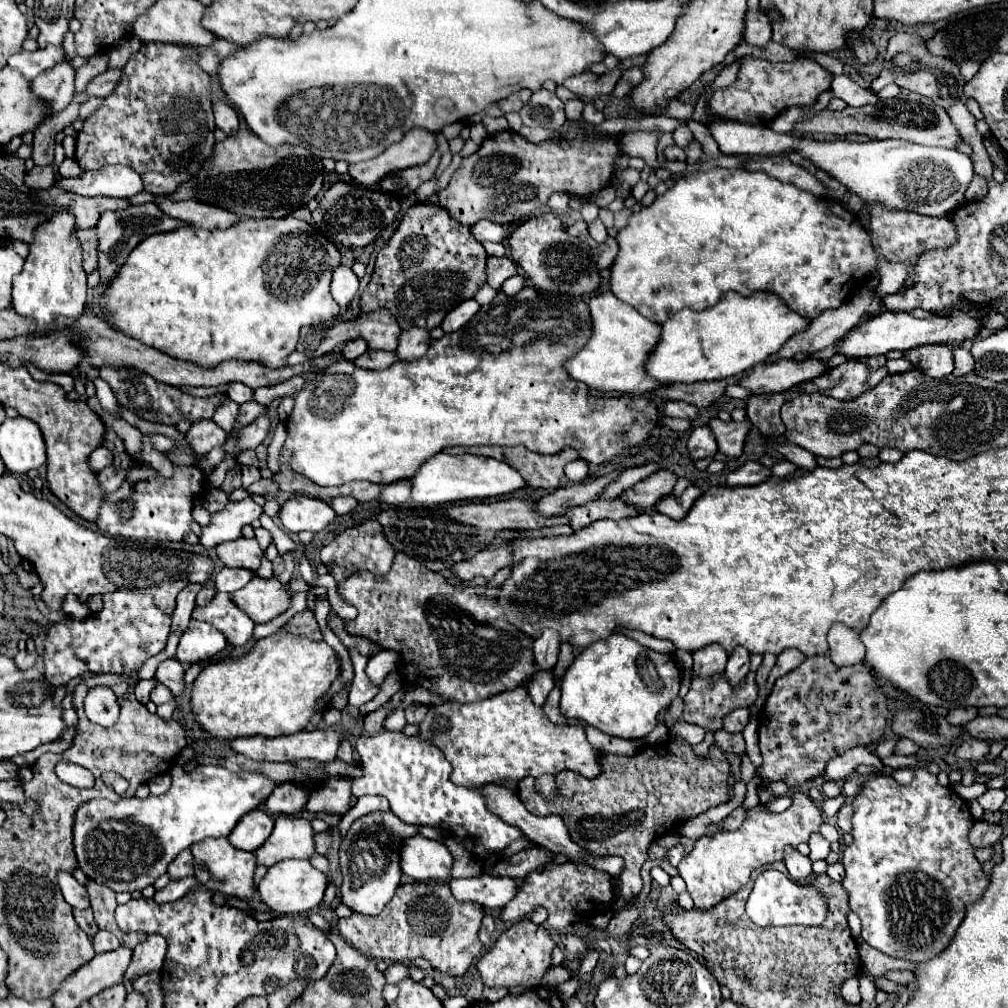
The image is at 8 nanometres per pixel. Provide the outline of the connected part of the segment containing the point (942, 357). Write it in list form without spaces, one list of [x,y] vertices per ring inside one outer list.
[[[948,345],[916,347],[912,351],[906,351],[904,359],[908,359],[916,371],[920,371],[932,379],[940,379],[944,375],[950,375],[954,369],[952,347],[948,347]]]

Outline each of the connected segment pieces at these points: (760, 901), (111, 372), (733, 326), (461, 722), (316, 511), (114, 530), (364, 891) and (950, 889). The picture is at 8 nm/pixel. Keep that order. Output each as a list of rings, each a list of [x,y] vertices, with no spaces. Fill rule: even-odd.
[[[766,869],[754,881],[754,889],[746,901],[746,913],[760,927],[764,925],[818,925],[818,923],[824,923],[828,907],[826,907],[826,897],[814,885],[800,885],[780,871]]]
[[[102,367],[100,369],[100,377],[106,377],[106,381],[110,383],[118,403],[126,409],[130,409],[132,413],[136,413],[140,419],[144,421],[152,421],[152,423],[164,423],[164,425],[176,425],[180,419],[186,421],[200,421],[200,419],[210,419],[216,411],[216,407],[220,407],[220,403],[224,401],[224,395],[214,395],[214,397],[192,397],[182,393],[180,389],[172,387],[172,385],[164,385],[156,379],[152,379],[150,375],[144,375],[136,369],[110,369],[110,367]]]
[[[768,291],[764,293],[752,293],[748,297],[728,293],[710,309],[704,311],[692,311],[682,309],[676,315],[668,319],[668,323],[662,323],[662,339],[652,351],[646,371],[662,381],[662,383],[696,383],[696,381],[716,381],[730,375],[736,375],[744,369],[754,367],[756,363],[768,359],[772,353],[776,353],[794,333],[800,333],[808,329],[808,323],[800,313],[790,311],[790,307],[778,297]]]
[[[524,687],[466,705],[456,701],[430,705],[416,735],[436,743],[444,751],[446,759],[452,763],[450,781],[462,787],[482,787],[504,781],[518,783],[524,777],[540,777],[544,773],[556,775],[564,769],[584,777],[596,777],[600,773],[598,749],[586,741],[584,729],[550,723],[542,707],[530,701]]]
[[[292,495],[280,509],[280,521],[292,533],[322,531],[332,519],[334,511],[328,503],[308,495]]]
[[[196,467],[176,469],[172,479],[164,479],[160,475],[150,477],[146,481],[138,481],[132,487],[128,505],[134,509],[134,517],[122,521],[118,515],[118,503],[104,503],[100,517],[96,521],[98,529],[112,537],[130,537],[130,539],[156,539],[156,541],[182,541],[186,533],[190,533],[192,523],[192,503],[196,495],[202,495],[206,487],[206,475]]]
[[[374,811],[352,823],[346,839],[340,843],[340,869],[344,875],[340,899],[346,907],[364,915],[378,915],[394,897],[400,885],[400,845],[408,835],[416,835],[414,825],[402,823],[392,811]]]
[[[916,767],[910,785],[898,785],[890,775],[868,777],[854,797],[852,807],[854,841],[842,851],[842,865],[846,869],[842,885],[848,893],[850,911],[862,921],[862,939],[890,957],[916,963],[932,959],[952,941],[964,919],[966,899],[972,893],[984,893],[988,887],[988,877],[968,841],[974,819],[966,801],[954,789],[938,785],[936,775],[930,775],[924,767]]]

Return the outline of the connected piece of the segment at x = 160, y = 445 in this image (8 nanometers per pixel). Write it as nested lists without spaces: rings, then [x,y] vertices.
[[[150,435],[150,441],[152,441],[152,449],[154,451],[170,451],[176,443],[174,441],[170,441],[168,437],[164,437],[164,435]]]

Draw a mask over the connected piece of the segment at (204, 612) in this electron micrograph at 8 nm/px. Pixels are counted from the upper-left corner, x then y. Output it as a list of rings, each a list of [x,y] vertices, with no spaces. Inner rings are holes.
[[[228,593],[214,595],[214,599],[204,607],[196,605],[192,611],[192,619],[206,621],[222,631],[230,645],[244,645],[254,633],[252,619],[230,601]]]

